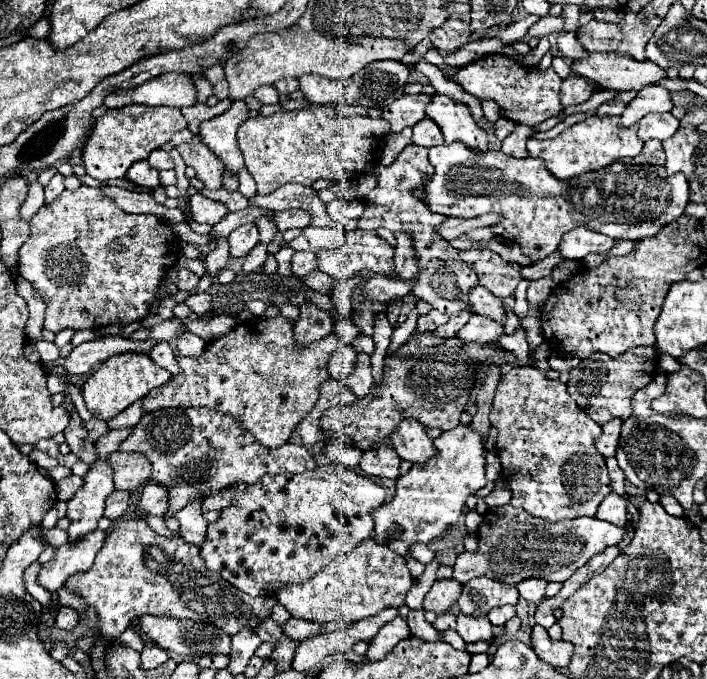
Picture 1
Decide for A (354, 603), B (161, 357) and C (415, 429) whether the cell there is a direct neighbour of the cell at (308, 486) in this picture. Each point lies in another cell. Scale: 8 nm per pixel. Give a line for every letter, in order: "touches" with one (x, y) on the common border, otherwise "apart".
A: touches (322, 566)
B: apart
C: apart

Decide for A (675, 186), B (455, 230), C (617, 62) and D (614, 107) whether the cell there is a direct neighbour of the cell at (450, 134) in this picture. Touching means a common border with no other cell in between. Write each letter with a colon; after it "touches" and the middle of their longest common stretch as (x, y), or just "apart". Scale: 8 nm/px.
A: touches (466, 145)
B: apart
C: apart
D: apart

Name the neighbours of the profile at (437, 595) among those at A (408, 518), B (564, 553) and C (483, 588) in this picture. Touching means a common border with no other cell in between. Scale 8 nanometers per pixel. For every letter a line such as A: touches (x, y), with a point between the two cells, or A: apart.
A: apart
B: touches (457, 580)
C: touches (460, 594)

